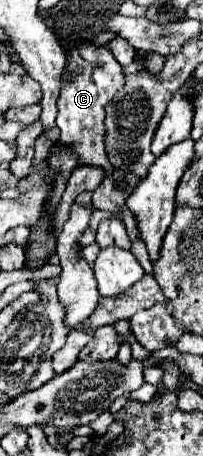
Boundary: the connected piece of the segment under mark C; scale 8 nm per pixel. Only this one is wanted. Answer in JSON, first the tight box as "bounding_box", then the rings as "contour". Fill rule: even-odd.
{"bounding_box":[57,42,125,174],"contour":[[[83,42],[81,50],[67,50],[67,70],[73,74],[63,74],[61,78],[61,94],[57,98],[57,126],[61,130],[59,142],[71,146],[77,156],[79,164],[95,164],[103,166],[107,174],[113,172],[111,162],[105,154],[105,106],[111,102],[115,92],[125,86],[125,74],[121,64],[111,56],[109,48],[93,42]]]}

